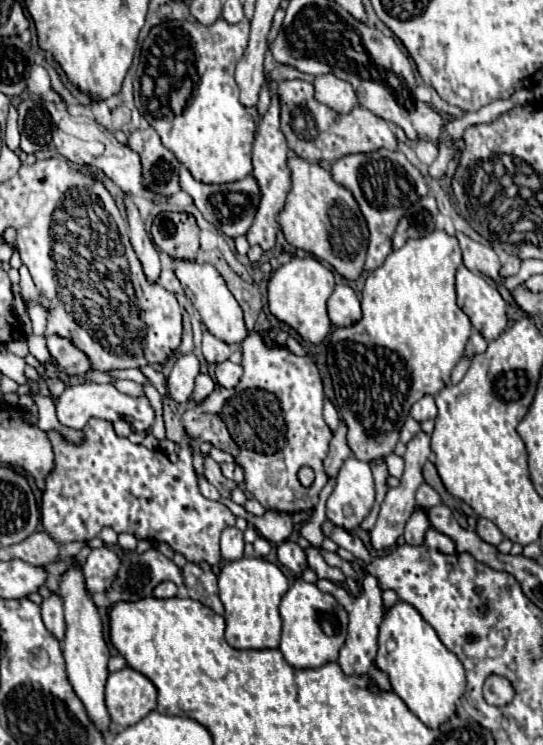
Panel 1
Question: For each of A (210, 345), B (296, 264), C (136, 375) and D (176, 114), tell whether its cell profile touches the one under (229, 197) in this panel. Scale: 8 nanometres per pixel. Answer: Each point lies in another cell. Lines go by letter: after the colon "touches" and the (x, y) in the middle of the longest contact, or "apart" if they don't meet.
A: apart
B: apart
C: apart
D: touches (211, 183)

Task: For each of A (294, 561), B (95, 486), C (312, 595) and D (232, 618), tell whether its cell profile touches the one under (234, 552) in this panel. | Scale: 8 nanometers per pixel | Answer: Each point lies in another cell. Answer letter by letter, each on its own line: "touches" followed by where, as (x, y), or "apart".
A: apart
B: touches (219, 540)
C: apart
D: touches (233, 560)

